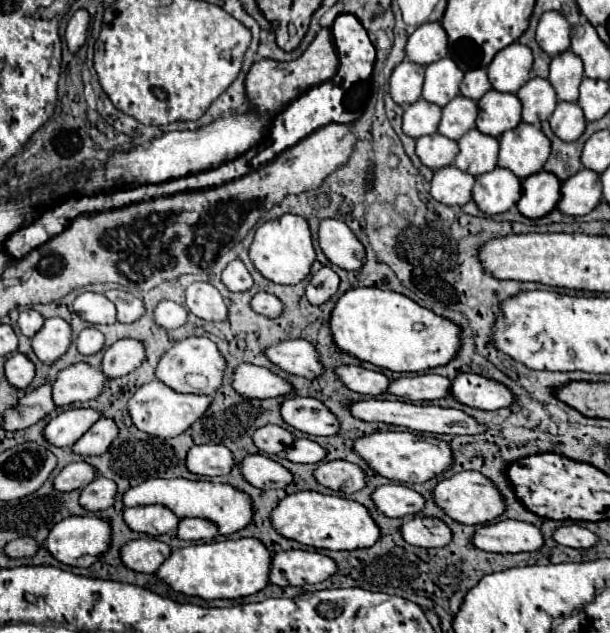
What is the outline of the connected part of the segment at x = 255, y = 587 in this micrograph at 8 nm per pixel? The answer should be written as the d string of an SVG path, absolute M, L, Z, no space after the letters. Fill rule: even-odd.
M255 538L221 540L213 544L191 544L177 548L155 572L159 580L185 596L199 596L203 600L215 598L243 598L267 586L271 554Z

